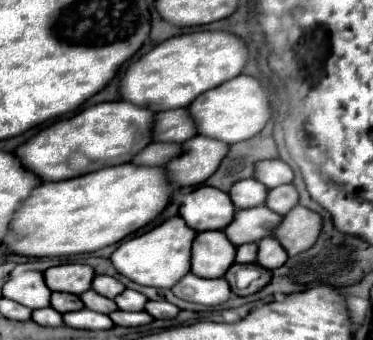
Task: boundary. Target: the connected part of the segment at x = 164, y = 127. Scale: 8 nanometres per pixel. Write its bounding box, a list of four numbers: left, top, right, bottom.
[152,108,196,144]

